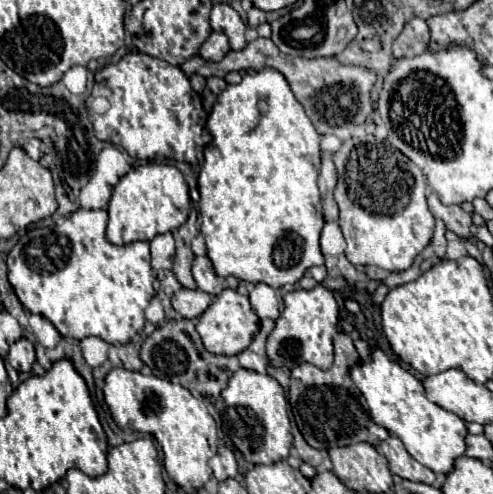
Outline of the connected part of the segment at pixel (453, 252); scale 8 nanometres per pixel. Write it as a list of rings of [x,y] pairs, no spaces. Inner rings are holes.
[[[447,230],[446,231],[446,238],[448,242],[448,247],[444,258],[447,260],[458,260],[458,258],[467,256],[468,253],[465,247],[465,253],[463,252],[463,248],[465,246],[464,241],[461,238],[458,238],[456,234]]]

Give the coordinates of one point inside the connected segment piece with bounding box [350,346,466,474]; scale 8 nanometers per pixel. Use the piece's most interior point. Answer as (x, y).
(435, 437)

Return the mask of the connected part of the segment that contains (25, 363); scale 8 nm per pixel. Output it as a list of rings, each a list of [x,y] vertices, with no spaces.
[[[20,338],[18,342],[14,342],[14,344],[10,346],[8,362],[10,362],[10,366],[12,366],[14,370],[18,370],[18,372],[30,372],[30,370],[32,370],[32,364],[36,362],[32,342],[28,342],[26,338]]]

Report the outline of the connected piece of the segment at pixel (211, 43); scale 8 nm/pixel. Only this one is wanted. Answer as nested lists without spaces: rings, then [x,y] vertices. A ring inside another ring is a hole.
[[[212,32],[206,42],[200,46],[198,54],[204,58],[204,60],[210,60],[210,62],[220,62],[226,52],[230,50],[228,46],[228,38],[222,34],[222,32]]]

